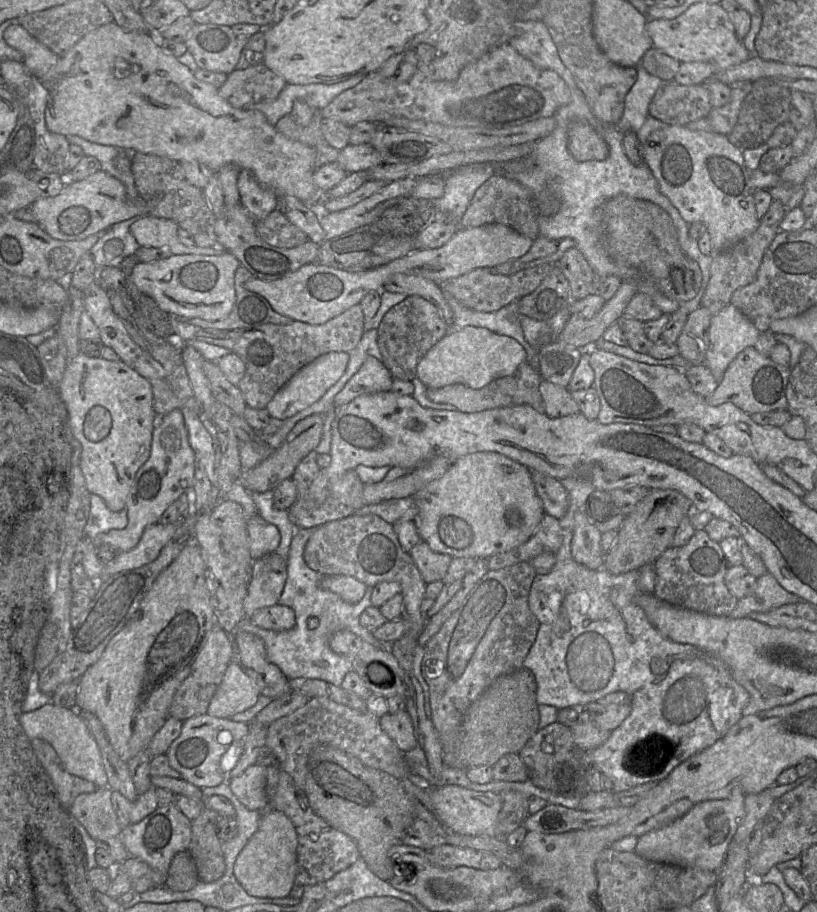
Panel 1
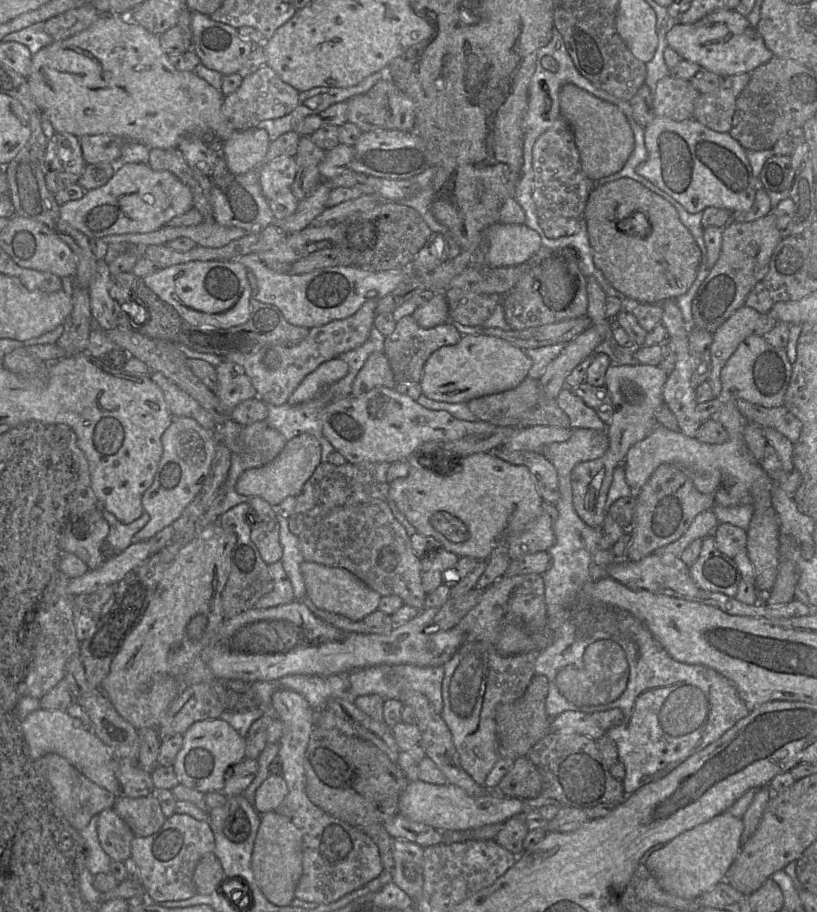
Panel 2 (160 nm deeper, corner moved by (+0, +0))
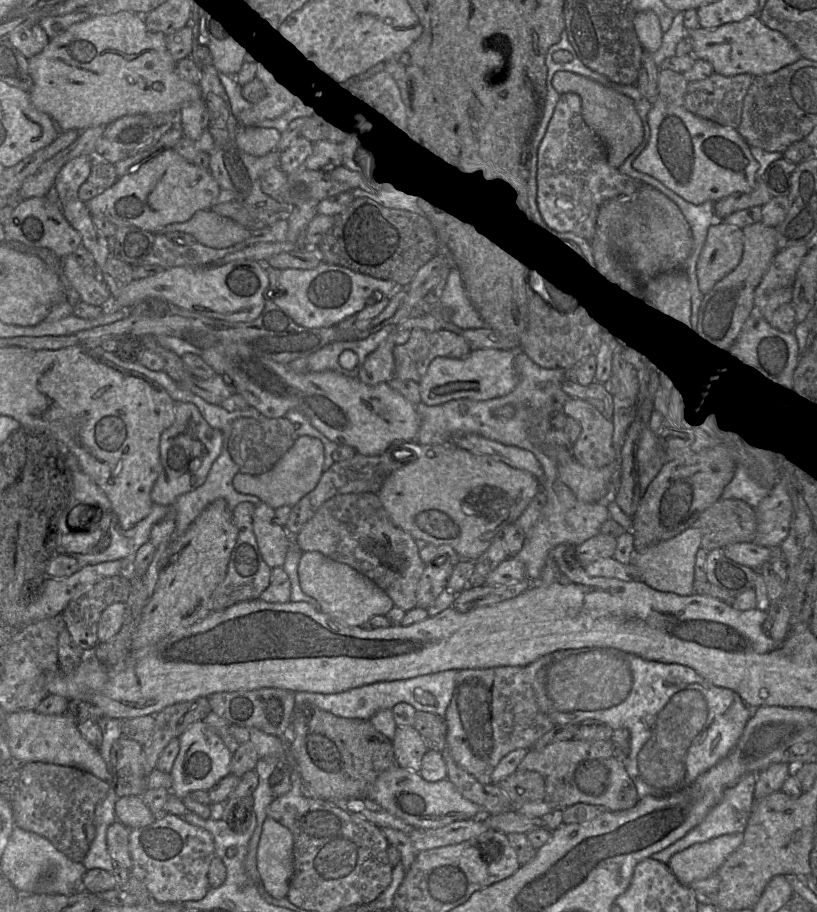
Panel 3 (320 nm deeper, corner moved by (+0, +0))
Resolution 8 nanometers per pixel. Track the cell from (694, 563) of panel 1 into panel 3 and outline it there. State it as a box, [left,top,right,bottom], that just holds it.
[705,548,757,598]

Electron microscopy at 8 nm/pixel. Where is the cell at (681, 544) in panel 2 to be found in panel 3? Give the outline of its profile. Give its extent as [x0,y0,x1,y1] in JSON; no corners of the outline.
[633,526,702,596]

